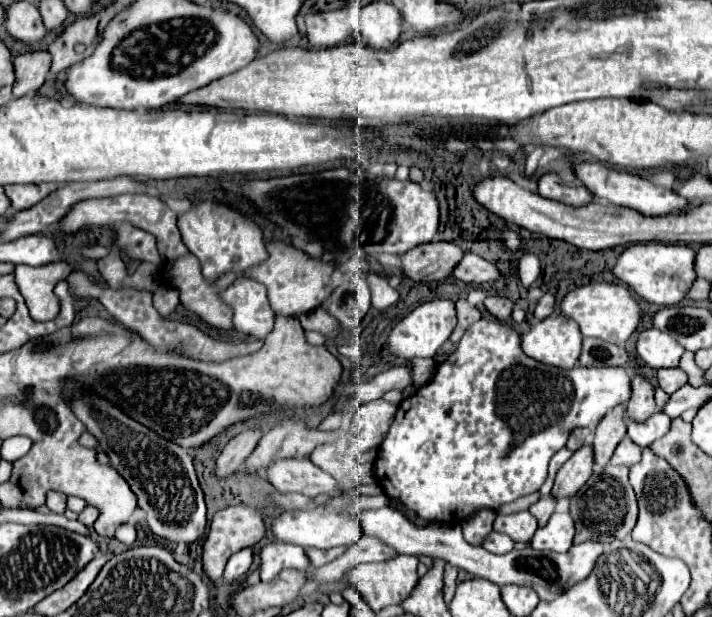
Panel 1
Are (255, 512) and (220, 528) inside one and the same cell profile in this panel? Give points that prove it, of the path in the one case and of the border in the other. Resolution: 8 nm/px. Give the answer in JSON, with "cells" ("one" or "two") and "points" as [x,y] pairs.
{"cells":"one","points":[[239,526]]}

